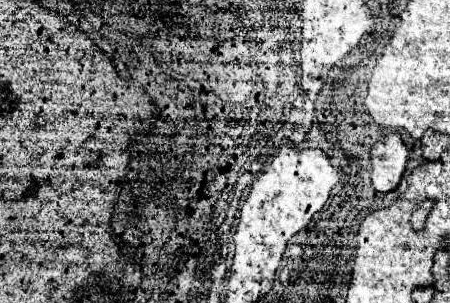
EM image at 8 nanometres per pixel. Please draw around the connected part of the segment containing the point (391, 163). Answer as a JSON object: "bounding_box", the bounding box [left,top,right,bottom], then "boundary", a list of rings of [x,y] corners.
{"bounding_box":[371,133,409,193],"boundary":[[[387,133],[371,149],[373,187],[381,193],[393,191],[405,173],[407,161],[409,161],[409,149],[403,143],[401,135],[399,133]]]}

